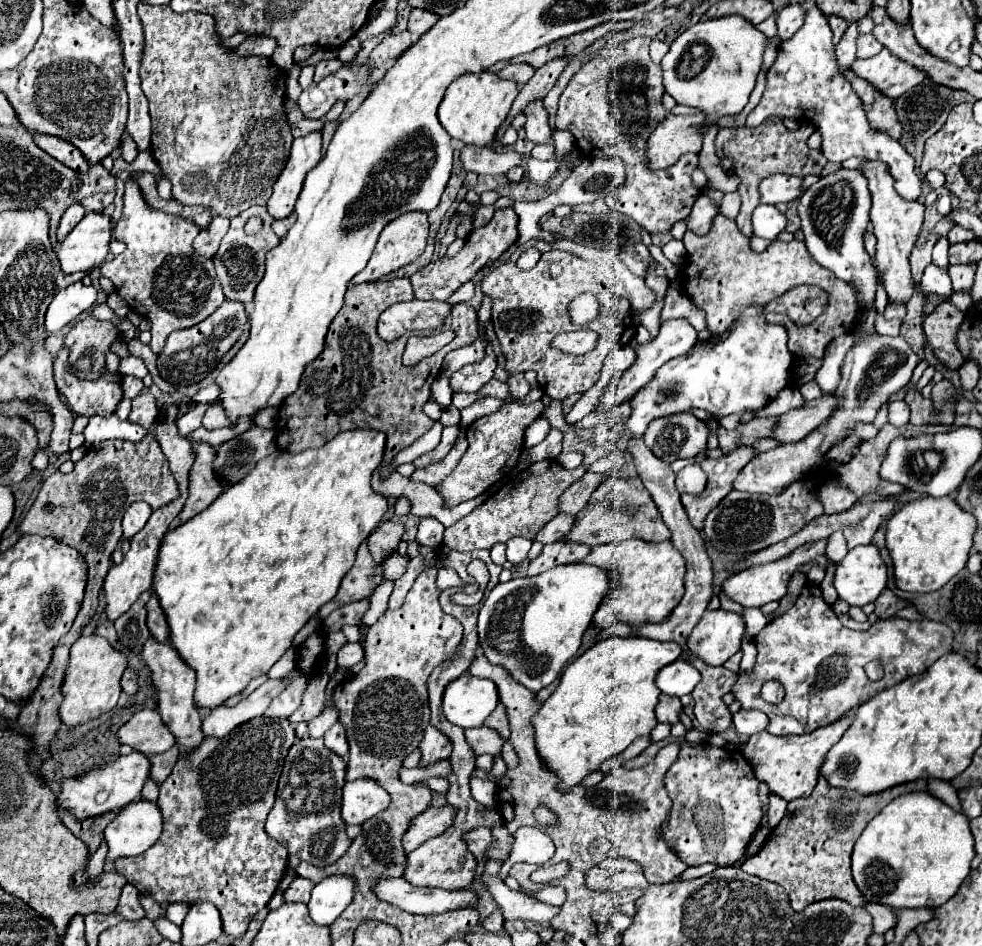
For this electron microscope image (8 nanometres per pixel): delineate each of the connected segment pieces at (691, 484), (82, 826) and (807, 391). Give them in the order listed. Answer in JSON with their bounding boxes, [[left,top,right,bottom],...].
[[676,463,706,493],[58,811,118,855],[798,381,822,401]]

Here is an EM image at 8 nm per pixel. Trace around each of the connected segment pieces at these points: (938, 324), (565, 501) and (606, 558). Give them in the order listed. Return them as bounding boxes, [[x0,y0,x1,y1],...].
[[922,299,964,371],[558,473,606,515],[582,539,684,629]]

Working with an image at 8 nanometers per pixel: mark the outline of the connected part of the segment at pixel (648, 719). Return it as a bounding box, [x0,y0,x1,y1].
[532,637,682,791]

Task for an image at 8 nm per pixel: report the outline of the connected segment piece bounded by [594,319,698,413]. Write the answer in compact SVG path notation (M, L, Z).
M674 319L674 321L664 323L664 325L660 327L658 337L656 337L654 341L650 341L650 343L638 343L638 345L634 347L634 351L636 351L636 361L634 361L634 365L632 365L630 369L626 369L626 373L620 377L620 381L616 381L616 385L608 385L606 393L602 395L600 405L598 405L594 411L596 411L596 413L604 413L604 411L616 409L616 407L622 405L624 401L628 401L632 395L636 395L636 391L638 391L642 385L646 385L646 383L652 379L652 375L656 373L656 369L658 369L660 365L664 365L670 357L678 357L678 355L686 353L686 351L696 343L696 339L698 339L698 337L696 337L696 331L694 331L694 327L692 327L688 321L684 321L684 319Z

